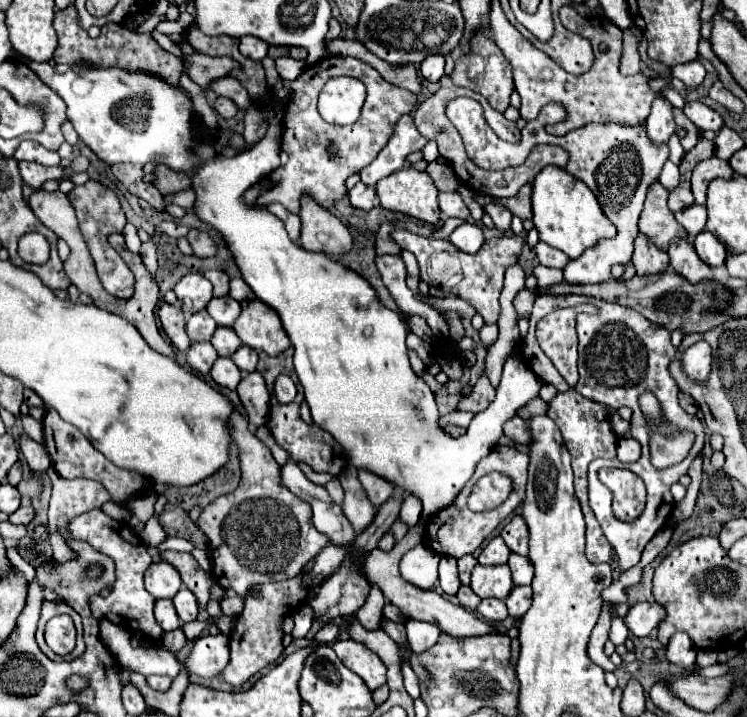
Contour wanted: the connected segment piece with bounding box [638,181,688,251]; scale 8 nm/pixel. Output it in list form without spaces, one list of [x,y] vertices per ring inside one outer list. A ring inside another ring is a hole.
[[[654,181],[648,187],[644,209],[640,215],[640,231],[648,235],[654,245],[662,251],[668,249],[670,241],[676,237],[688,237],[686,229],[674,219],[674,213],[668,209],[668,189],[660,181]]]

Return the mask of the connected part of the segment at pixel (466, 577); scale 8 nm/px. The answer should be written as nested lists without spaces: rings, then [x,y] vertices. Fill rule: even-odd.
[[[466,555],[466,557],[462,557],[460,561],[458,561],[458,571],[460,571],[460,581],[462,581],[462,585],[470,585],[470,573],[472,573],[472,569],[478,565],[478,561],[476,561],[476,557],[474,555]]]

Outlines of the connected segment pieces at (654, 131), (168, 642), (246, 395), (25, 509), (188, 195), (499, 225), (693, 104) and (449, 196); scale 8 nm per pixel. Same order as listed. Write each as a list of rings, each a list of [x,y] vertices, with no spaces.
[[[656,97],[652,103],[652,113],[646,119],[646,129],[648,129],[648,137],[652,137],[652,141],[660,143],[660,141],[668,141],[670,135],[676,129],[674,123],[674,107],[666,97]]]
[[[176,629],[176,631],[172,631],[172,633],[162,633],[160,641],[162,641],[164,649],[176,653],[176,651],[180,651],[180,649],[184,647],[186,637],[184,637],[184,631],[182,631],[182,629]]]
[[[258,371],[244,375],[236,391],[248,411],[250,423],[254,423],[256,427],[266,425],[268,411],[270,411],[270,393],[264,377]]]
[[[24,501],[24,503],[20,505],[20,509],[10,515],[8,521],[10,521],[12,525],[28,525],[32,519],[34,519],[34,509],[32,509],[30,501]]]
[[[192,188],[182,190],[176,194],[164,196],[167,204],[176,204],[185,209],[192,209],[196,195]]]
[[[488,205],[486,211],[490,213],[496,229],[500,229],[500,231],[508,231],[508,229],[510,229],[510,223],[512,223],[512,213],[510,213],[510,209],[506,209],[506,207],[502,207],[502,205]]]
[[[688,101],[686,107],[684,107],[684,115],[700,129],[712,129],[712,131],[718,131],[722,127],[722,117],[712,111],[708,105],[700,103],[700,101]]]
[[[440,193],[438,199],[440,199],[440,205],[442,205],[442,215],[444,217],[460,217],[460,219],[470,217],[468,207],[458,193]]]

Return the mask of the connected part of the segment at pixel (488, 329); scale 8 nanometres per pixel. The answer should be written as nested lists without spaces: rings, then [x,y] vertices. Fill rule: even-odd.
[[[496,323],[484,325],[478,333],[480,333],[480,343],[482,343],[482,347],[488,349],[488,347],[494,345],[494,341],[498,339],[498,325],[496,325]]]

